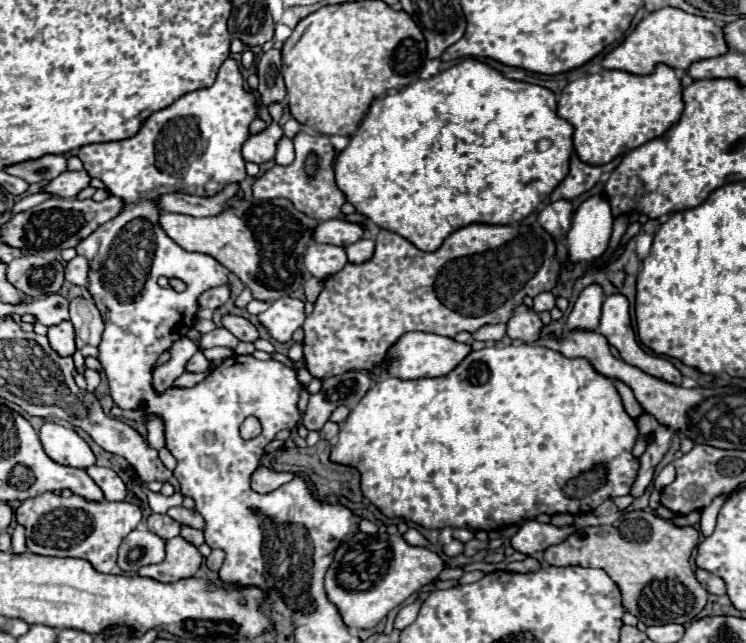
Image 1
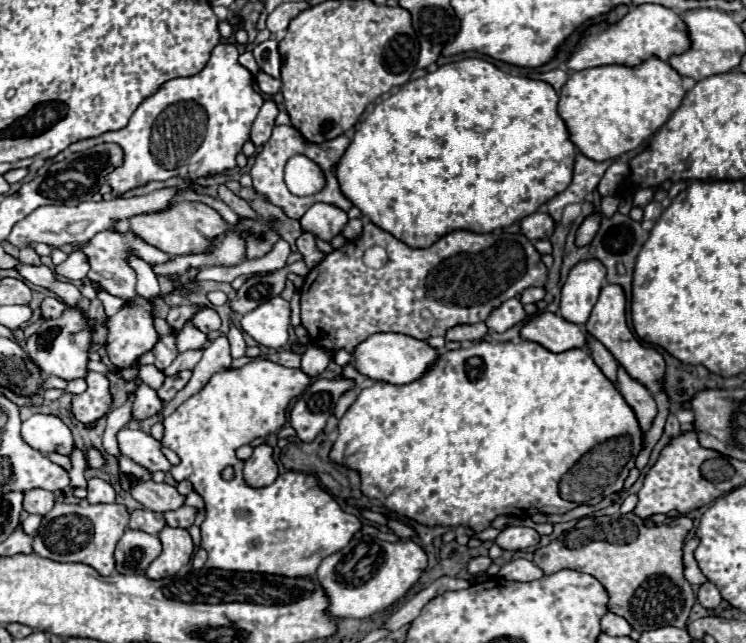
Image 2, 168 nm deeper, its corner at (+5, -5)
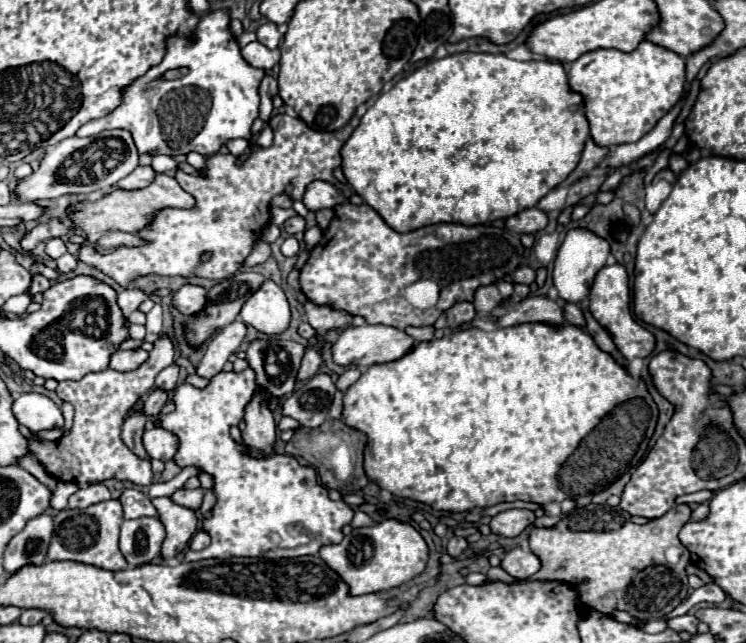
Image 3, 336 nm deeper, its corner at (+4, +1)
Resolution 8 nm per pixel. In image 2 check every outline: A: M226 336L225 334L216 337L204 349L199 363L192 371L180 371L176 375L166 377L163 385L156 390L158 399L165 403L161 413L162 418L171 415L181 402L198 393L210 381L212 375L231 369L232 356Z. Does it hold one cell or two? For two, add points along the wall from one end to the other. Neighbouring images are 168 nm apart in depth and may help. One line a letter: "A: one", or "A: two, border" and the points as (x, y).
A: two, border (191, 371), (185, 385), (165, 404)

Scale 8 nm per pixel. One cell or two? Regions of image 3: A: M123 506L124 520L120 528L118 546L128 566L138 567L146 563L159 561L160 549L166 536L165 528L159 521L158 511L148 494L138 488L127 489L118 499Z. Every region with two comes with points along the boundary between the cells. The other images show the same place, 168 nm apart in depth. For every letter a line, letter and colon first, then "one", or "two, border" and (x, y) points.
A: two, border (157, 517), (140, 516), (124, 520)

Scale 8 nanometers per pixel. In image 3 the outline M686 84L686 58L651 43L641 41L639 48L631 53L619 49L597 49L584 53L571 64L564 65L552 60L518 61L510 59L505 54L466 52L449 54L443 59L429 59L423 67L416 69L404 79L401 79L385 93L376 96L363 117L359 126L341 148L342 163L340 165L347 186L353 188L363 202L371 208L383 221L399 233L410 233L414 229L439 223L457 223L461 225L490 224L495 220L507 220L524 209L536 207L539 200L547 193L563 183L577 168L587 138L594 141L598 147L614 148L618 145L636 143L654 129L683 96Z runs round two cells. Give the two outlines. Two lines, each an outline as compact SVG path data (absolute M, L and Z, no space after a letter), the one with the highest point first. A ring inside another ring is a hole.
M646 40L631 53L619 49L584 53L566 65L566 72L569 88L583 99L590 139L598 147L612 149L639 141L677 105L685 90L686 58Z
M462 52L449 54L443 59L429 59L423 67L397 81L389 91L376 96L361 117L359 126L343 144L340 167L347 179L347 186L353 188L354 194L359 195L389 227L399 233L410 233L414 229L439 223L474 226L490 224L498 219L507 220L524 209L536 207L542 197L563 183L577 168L587 138L590 138L590 134L583 99L569 88L566 65L546 59L518 61L505 54Z

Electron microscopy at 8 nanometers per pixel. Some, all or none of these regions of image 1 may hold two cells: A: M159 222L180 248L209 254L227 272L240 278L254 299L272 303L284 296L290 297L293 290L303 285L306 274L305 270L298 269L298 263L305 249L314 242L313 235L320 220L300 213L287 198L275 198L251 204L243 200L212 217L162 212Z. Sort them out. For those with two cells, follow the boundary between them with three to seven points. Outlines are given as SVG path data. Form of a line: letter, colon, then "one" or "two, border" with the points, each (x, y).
A: one

